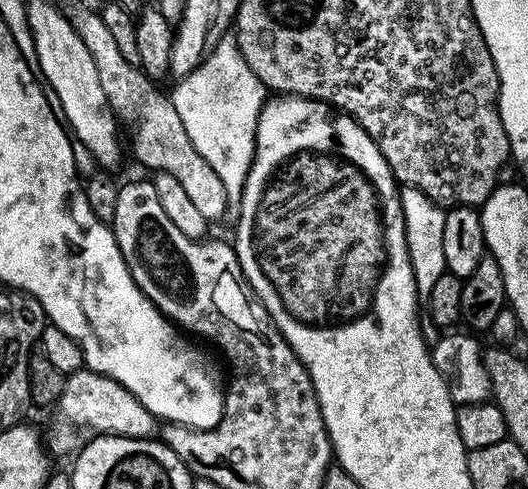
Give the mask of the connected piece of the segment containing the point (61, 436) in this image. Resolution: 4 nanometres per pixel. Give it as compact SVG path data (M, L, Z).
M85 366L66 378L64 390L52 405L50 414L50 425L46 432L44 428L44 443L49 455L54 458L73 457L97 436L127 436L148 440L160 428L159 421L127 388L120 386L120 382L99 372L91 372Z

